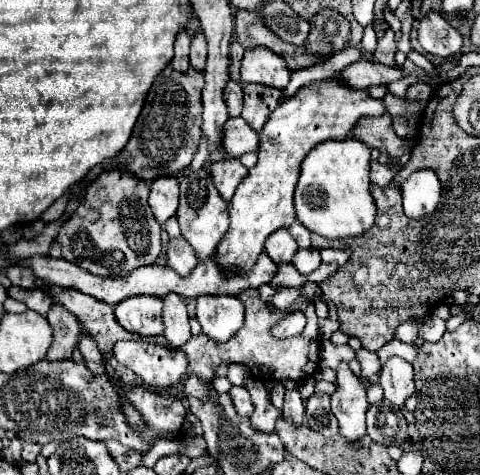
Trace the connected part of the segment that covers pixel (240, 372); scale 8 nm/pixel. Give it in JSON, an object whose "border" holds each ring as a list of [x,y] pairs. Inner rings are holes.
{"border":[[[231,363],[229,365],[229,371],[227,371],[227,379],[231,381],[231,385],[243,385],[247,377],[247,369],[243,365],[237,365],[237,363]]]}

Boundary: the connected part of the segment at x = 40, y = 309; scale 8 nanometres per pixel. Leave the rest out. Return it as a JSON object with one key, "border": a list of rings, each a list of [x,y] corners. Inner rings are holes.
{"border":[[[13,285],[13,287],[7,289],[7,295],[25,303],[27,309],[37,311],[39,315],[47,315],[47,311],[51,309],[51,297],[45,291],[37,289],[37,287],[35,289],[23,289],[23,287]]]}

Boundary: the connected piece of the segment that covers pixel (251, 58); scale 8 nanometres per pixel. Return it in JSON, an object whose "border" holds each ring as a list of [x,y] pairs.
{"border":[[[251,49],[245,51],[241,59],[241,79],[243,83],[259,83],[267,87],[285,89],[289,83],[289,69],[279,55],[273,55],[269,49]]]}

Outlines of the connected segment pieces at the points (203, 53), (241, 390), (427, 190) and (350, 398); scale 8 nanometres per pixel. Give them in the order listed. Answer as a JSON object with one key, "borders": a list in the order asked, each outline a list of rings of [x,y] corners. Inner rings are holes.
{"borders":[[[[201,33],[191,41],[191,67],[203,71],[205,59],[207,59],[207,45],[205,45],[205,37]]],[[[231,387],[231,399],[233,399],[233,405],[241,417],[251,417],[253,401],[245,387]]],[[[419,169],[403,181],[401,193],[405,215],[417,219],[435,211],[441,199],[441,183],[431,169]]],[[[345,361],[337,367],[337,391],[331,395],[331,409],[339,421],[339,435],[347,443],[357,443],[367,435],[365,411],[369,407],[365,397],[365,383],[355,377]]]]}

